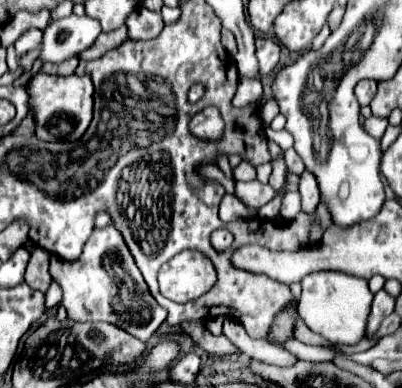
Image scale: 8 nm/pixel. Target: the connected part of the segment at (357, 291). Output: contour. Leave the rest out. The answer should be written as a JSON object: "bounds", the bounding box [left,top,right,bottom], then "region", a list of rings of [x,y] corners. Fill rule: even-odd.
{"bounds":[299,271,373,345],"region":[[[317,271],[303,279],[299,315],[313,333],[323,335],[327,341],[339,345],[355,345],[365,335],[371,301],[373,293],[369,291],[365,279],[345,275],[341,271]]]}

